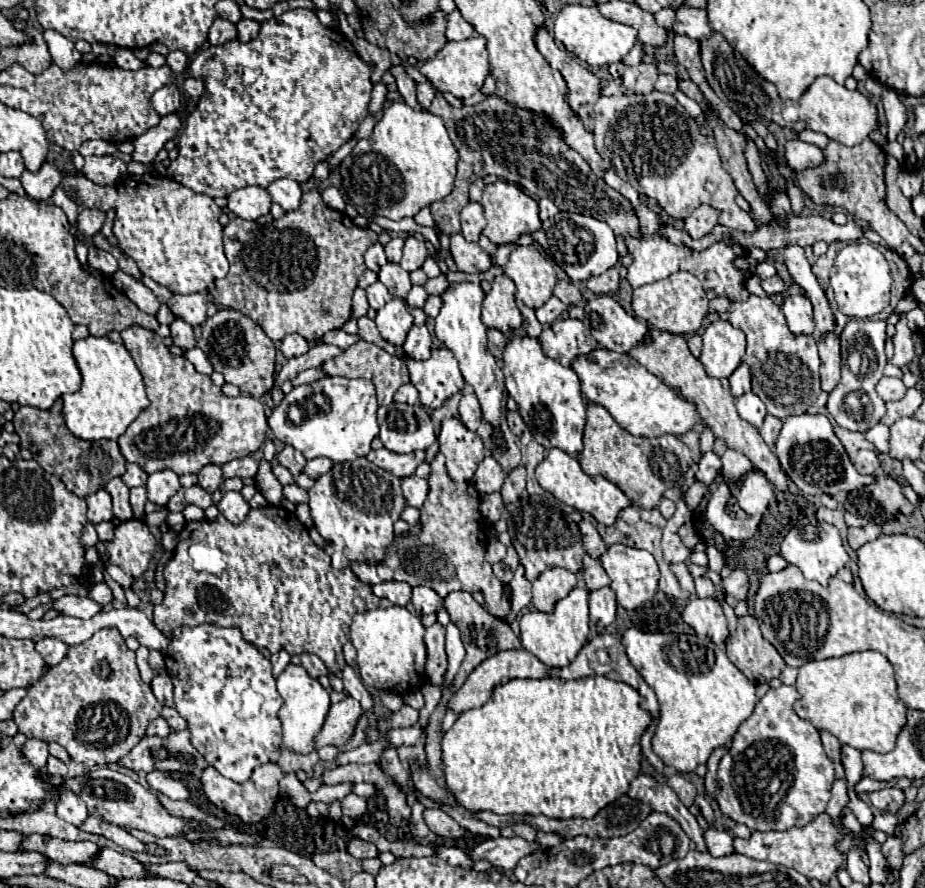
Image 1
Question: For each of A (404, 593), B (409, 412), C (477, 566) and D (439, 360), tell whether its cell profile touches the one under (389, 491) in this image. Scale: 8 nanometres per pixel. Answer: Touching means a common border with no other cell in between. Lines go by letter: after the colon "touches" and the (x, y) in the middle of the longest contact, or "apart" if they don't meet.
A: apart
B: apart
C: touches (376, 562)
D: apart

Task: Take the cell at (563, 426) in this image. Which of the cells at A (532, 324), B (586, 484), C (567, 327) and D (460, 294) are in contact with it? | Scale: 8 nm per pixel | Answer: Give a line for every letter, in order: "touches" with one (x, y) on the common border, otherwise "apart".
A: touches (529, 336)
B: touches (563, 451)
C: touches (550, 356)
D: touches (504, 379)

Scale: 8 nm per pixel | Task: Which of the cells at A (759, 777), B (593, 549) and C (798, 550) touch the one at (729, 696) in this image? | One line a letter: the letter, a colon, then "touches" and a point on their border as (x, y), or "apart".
A: touches (742, 722)
B: apart
C: apart

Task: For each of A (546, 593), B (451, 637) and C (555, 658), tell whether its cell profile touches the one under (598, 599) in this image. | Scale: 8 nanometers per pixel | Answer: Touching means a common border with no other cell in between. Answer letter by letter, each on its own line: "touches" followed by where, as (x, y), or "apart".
A: apart
B: apart
C: touches (589, 610)

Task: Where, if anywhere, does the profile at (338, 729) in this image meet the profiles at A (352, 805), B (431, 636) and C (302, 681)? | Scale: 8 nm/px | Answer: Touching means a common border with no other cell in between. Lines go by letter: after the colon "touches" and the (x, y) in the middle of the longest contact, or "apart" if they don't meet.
A: apart
B: apart
C: touches (321, 727)

